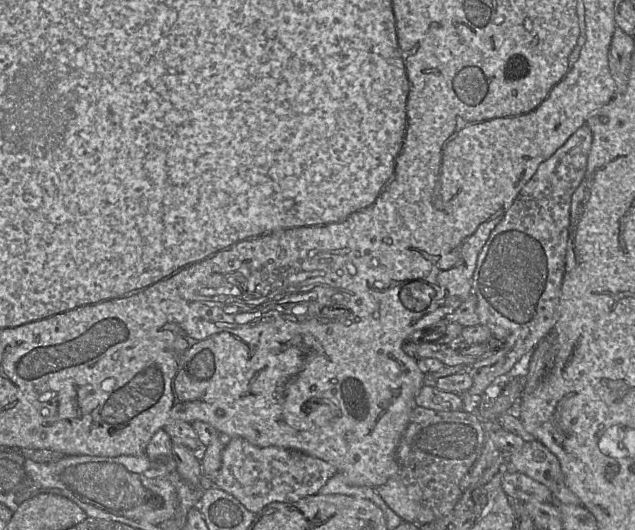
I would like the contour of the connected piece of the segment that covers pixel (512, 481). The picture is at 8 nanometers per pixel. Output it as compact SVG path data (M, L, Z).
M512 470L503 476L502 488L510 499L541 503L554 501L551 491L546 486L518 471Z

